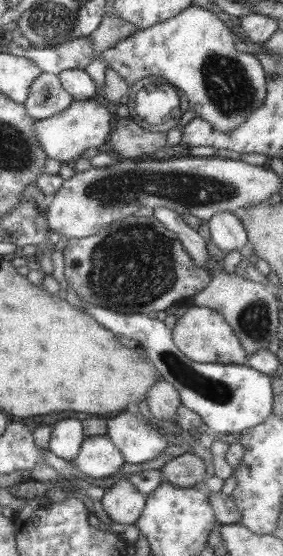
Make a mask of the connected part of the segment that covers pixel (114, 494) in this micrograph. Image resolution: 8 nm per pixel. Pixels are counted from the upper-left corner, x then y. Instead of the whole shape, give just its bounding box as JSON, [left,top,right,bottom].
[99,480,144,525]

